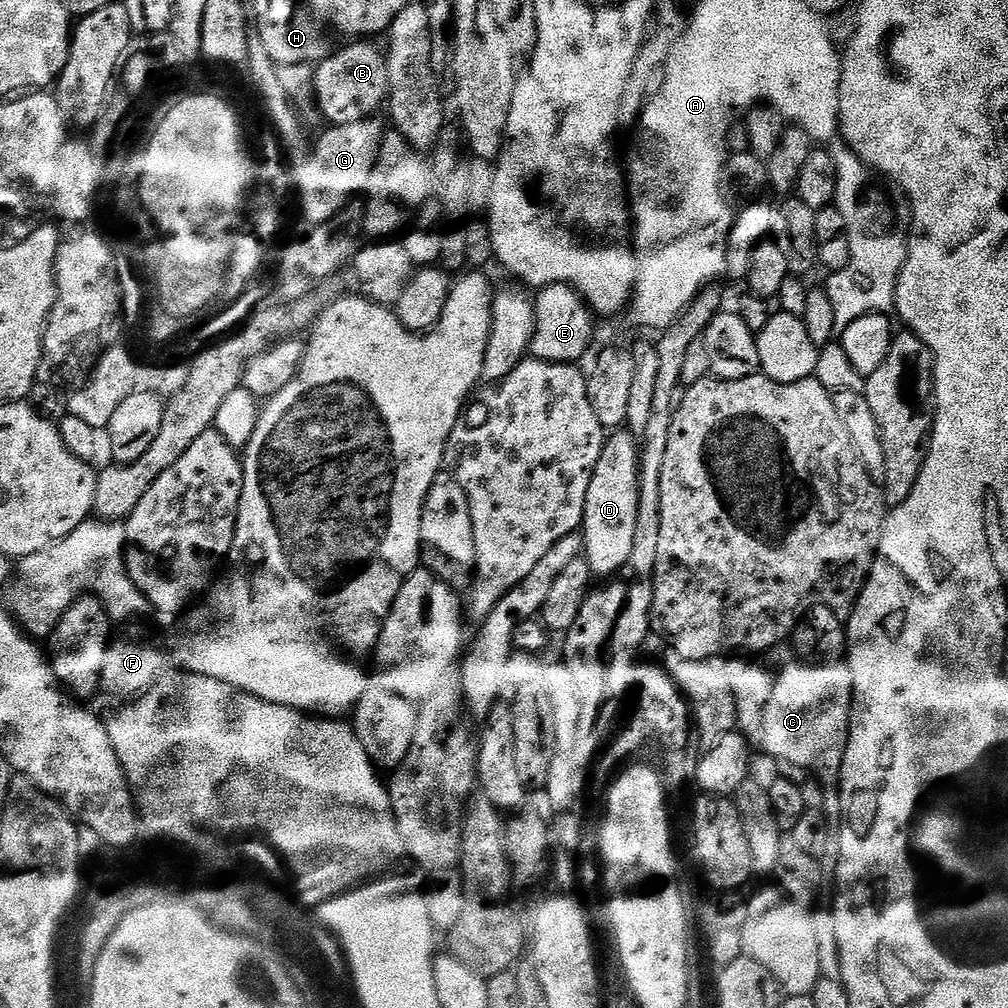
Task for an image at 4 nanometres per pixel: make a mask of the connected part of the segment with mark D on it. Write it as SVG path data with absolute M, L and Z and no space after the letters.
M616 430L605 439L598 466L592 471L590 490L586 490L582 556L588 561L593 577L612 578L630 556L638 517L641 455L637 437L627 430Z

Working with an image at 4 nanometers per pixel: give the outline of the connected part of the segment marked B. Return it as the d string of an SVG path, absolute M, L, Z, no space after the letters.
M348 42L345 48L337 47L332 55L315 65L314 104L320 107L329 125L349 124L375 117L385 107L388 98L388 57L372 45L372 42Z

